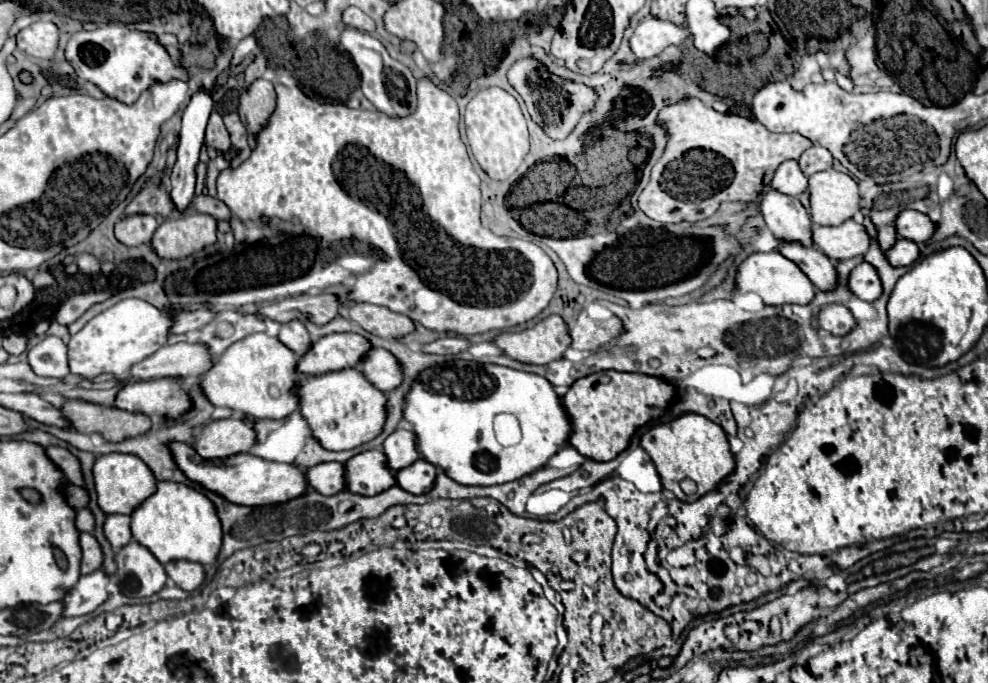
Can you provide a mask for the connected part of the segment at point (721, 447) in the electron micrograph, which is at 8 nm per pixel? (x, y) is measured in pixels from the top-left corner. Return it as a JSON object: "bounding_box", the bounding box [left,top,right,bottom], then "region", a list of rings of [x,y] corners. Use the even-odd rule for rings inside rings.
{"bounding_box":[640,413,736,503],"region":[[[686,413],[686,415],[682,415],[682,417],[678,417],[678,419],[670,421],[670,423],[662,423],[662,425],[656,425],[656,427],[648,429],[648,431],[642,435],[640,445],[642,445],[644,451],[652,457],[652,461],[654,461],[654,465],[656,465],[656,469],[658,469],[662,487],[668,489],[668,491],[672,491],[672,493],[676,495],[676,499],[686,501],[686,503],[694,501],[694,497],[696,497],[696,499],[698,499],[698,497],[704,497],[706,493],[710,493],[712,489],[716,489],[730,473],[734,473],[734,467],[736,467],[734,455],[732,455],[732,451],[730,451],[730,443],[728,443],[728,437],[726,437],[724,429],[722,429],[720,425],[716,425],[714,421],[710,421],[710,419],[702,417],[702,415],[696,415],[696,413]],[[684,477],[690,477],[690,479],[696,481],[698,493],[696,493],[694,497],[682,493],[680,481],[682,481]]]}

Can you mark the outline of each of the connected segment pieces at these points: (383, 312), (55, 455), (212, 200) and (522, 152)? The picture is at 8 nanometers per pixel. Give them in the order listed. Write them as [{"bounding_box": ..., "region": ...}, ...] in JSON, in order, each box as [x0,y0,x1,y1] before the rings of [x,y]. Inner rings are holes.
[{"bounding_box":[348,303,414,339],"region":[[[356,303],[348,309],[348,317],[356,321],[364,331],[390,339],[404,337],[414,331],[414,321],[406,315],[394,313],[388,307],[372,305],[372,303]]]},{"bounding_box":[46,447,84,487],"region":[[[48,447],[46,449],[48,457],[66,473],[68,481],[76,487],[84,487],[84,475],[82,475],[82,467],[78,457],[74,457],[68,449],[64,447]]]},{"bounding_box":[190,195,232,221],"region":[[[200,195],[200,197],[194,197],[190,209],[194,211],[200,211],[200,213],[208,213],[212,215],[214,219],[218,221],[230,221],[232,219],[232,213],[230,209],[216,197],[210,197],[210,195]]]},{"bounding_box":[464,87,528,179],"region":[[[500,87],[482,89],[466,105],[464,123],[470,149],[480,167],[492,179],[508,179],[520,167],[520,163],[528,153],[528,129],[518,101]]]}]

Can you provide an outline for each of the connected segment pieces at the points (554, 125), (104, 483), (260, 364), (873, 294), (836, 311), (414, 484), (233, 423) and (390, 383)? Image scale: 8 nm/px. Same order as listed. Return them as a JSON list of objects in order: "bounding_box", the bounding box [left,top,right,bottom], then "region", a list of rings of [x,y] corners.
[{"bounding_box":[508,59,596,139],"region":[[[534,59],[518,61],[508,71],[508,81],[522,95],[522,99],[524,99],[524,103],[526,103],[532,119],[536,123],[540,123],[542,127],[546,127],[548,131],[554,131],[552,139],[564,139],[574,129],[574,125],[578,123],[580,113],[592,109],[594,103],[596,103],[594,89],[590,89],[590,87],[586,87],[582,83],[574,83],[574,81],[566,81],[562,77],[556,77],[556,75],[548,73]]]},{"bounding_box":[94,453,156,515],"region":[[[110,453],[102,455],[94,463],[94,479],[96,479],[96,491],[98,491],[98,503],[104,513],[124,513],[130,515],[136,507],[140,507],[150,495],[156,493],[156,477],[152,469],[136,455],[126,453]]]},{"bounding_box":[200,333,298,419],"region":[[[252,333],[236,345],[230,345],[224,355],[214,359],[214,367],[200,379],[206,397],[216,407],[230,407],[254,419],[284,419],[298,409],[298,355],[290,351],[278,337]]]},{"bounding_box":[850,261,882,301],"region":[[[866,261],[854,267],[854,271],[850,273],[850,291],[864,301],[876,301],[882,295],[882,281],[876,267]]]},{"bounding_box":[818,305,856,335],"region":[[[826,305],[818,315],[820,329],[830,331],[832,335],[848,335],[856,327],[856,319],[844,305]]]},{"bounding_box":[396,459,436,495],"region":[[[418,459],[416,463],[396,471],[398,485],[412,493],[412,495],[424,495],[430,493],[436,481],[436,467],[424,459]]]},{"bounding_box":[194,417,256,457],"region":[[[240,417],[210,421],[196,437],[194,449],[202,457],[230,457],[248,451],[256,443],[256,431]]]},{"bounding_box":[358,349,402,393],"region":[[[372,349],[368,357],[358,365],[358,369],[376,385],[380,391],[388,393],[402,383],[402,365],[400,361],[386,349]]]}]

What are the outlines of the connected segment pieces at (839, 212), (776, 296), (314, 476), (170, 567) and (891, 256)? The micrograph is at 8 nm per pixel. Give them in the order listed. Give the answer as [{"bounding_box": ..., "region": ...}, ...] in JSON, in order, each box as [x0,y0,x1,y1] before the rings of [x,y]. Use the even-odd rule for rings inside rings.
[{"bounding_box":[810,169,858,227],"region":[[[830,169],[810,177],[810,217],[814,225],[836,227],[858,211],[858,183],[850,175]]]},{"bounding_box":[736,251,816,305],"region":[[[778,251],[750,255],[738,269],[736,285],[738,285],[738,293],[756,293],[764,299],[766,305],[786,305],[786,303],[806,305],[816,295],[816,287],[804,275],[804,271]]]},{"bounding_box":[306,463,346,495],"region":[[[320,463],[306,471],[312,489],[324,495],[336,495],[346,489],[346,469],[342,463]]]},{"bounding_box":[166,561,206,591],"region":[[[170,561],[166,565],[166,573],[184,591],[196,591],[206,579],[204,567],[194,561]]]},{"bounding_box":[886,239,920,267],"region":[[[898,239],[896,245],[890,251],[886,251],[886,257],[890,265],[896,265],[896,267],[912,265],[920,257],[920,247],[910,239]]]}]

